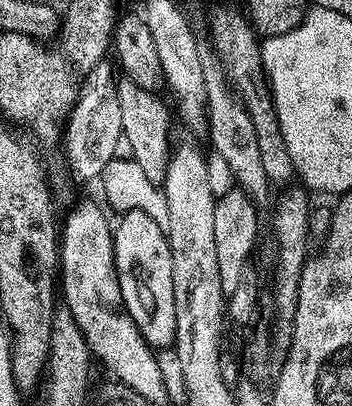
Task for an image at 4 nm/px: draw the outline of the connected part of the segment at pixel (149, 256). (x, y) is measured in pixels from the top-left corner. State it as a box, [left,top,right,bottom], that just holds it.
[113,210,176,348]

